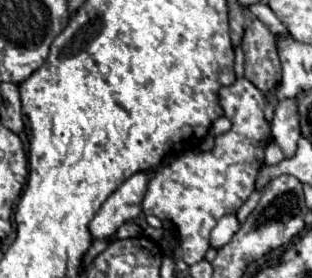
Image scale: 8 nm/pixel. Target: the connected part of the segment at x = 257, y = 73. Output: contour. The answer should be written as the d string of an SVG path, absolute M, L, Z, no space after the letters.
M255 19L245 29L241 49L245 53L245 79L263 93L273 91L281 81L281 61L271 31Z

